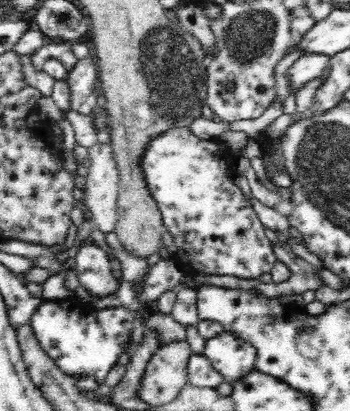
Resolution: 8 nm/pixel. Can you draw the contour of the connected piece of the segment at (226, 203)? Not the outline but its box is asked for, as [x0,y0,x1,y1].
[141,127,278,279]

